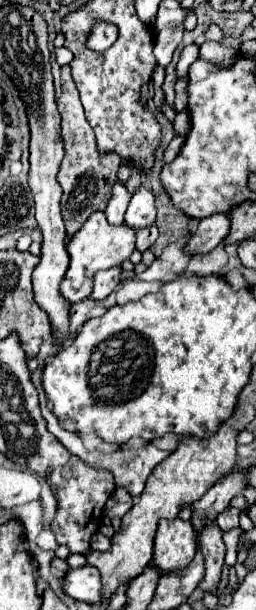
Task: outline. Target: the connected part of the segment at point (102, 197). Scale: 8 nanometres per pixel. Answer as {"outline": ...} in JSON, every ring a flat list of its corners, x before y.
{"outline":[[68,64,62,66,62,96,58,98,58,110,62,114,62,140,64,140,64,148,66,148,66,156,64,156,60,172,58,172,60,186,64,188,62,218,66,222,68,236,74,236,92,212,106,208,106,204,110,200,110,190,114,186,116,172,120,166,120,156,116,152,112,152,108,156,98,154,94,130,90,128,90,124,84,116,84,108,78,98,78,90,74,86]]}

